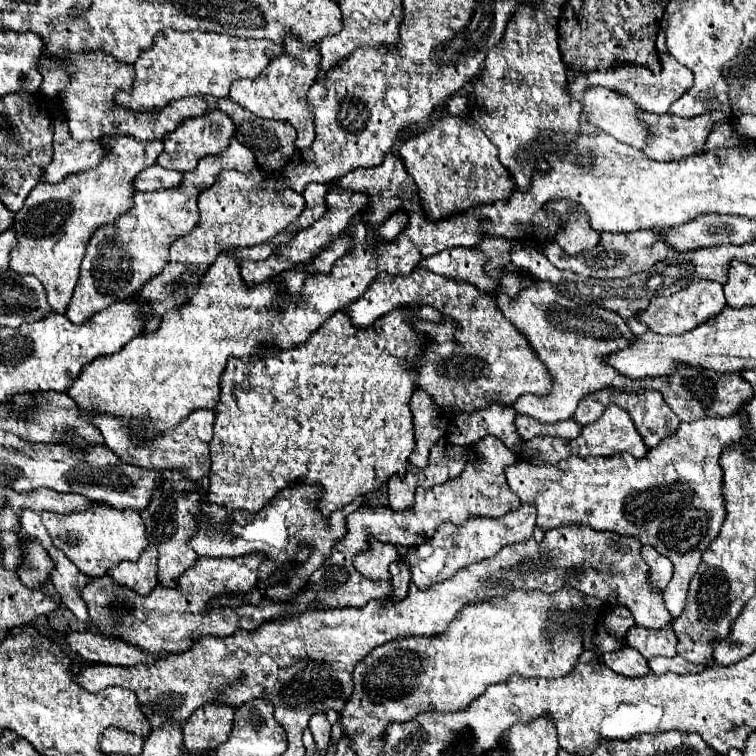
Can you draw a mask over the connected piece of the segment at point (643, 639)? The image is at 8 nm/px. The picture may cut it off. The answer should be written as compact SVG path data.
M634 625L628 635L626 635L628 647L636 649L642 657L674 657L676 655L676 635L672 627L662 627L662 629L646 629Z

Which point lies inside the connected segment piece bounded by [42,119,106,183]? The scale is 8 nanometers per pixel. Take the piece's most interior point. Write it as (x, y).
(69, 156)

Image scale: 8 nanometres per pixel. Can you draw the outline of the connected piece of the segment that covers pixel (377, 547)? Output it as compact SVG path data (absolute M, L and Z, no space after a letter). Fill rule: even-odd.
M368 539L368 549L354 557L354 567L370 581L390 581L388 567L398 559L396 545Z

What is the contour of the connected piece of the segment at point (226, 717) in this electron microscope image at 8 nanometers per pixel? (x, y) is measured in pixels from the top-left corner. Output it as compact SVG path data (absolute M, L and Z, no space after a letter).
M204 705L202 709L196 709L182 725L182 747L192 755L218 747L232 729L232 715L234 709L228 705Z

